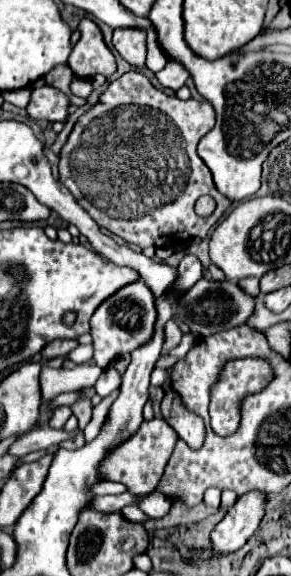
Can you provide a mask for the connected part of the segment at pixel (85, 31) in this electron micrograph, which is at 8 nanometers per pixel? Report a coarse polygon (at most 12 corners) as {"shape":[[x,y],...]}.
{"shape":[[79,24],[69,66],[77,78],[111,76],[115,56],[99,26]]}

